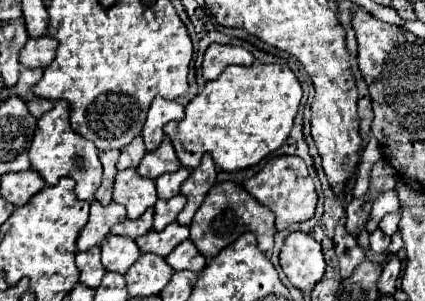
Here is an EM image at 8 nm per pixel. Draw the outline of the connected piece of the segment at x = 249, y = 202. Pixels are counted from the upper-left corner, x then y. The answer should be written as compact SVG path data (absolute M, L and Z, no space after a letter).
M224 182L224 184L216 184L206 200L202 202L202 206L198 208L192 224L190 224L190 240L194 242L194 246L198 248L198 252L206 258L216 256L222 248L226 248L230 242L234 242L240 234L244 232L252 232L258 238L258 248L262 252L272 250L274 246L274 214L270 208L262 206L258 200L254 200L242 186L234 184L234 182Z

